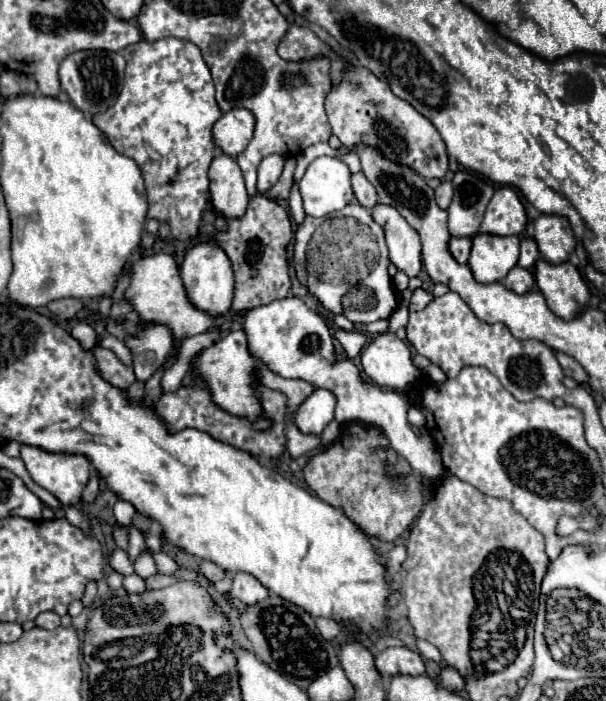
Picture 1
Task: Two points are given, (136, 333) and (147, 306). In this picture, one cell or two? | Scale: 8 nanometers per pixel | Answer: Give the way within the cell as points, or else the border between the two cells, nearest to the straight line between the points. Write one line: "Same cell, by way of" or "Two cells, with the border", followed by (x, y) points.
Two cells, with the border (123, 299), (137, 313), (139, 322), (143, 326), (162, 324), (169, 327), (171, 334), (173, 334), (173, 340), (178, 345)

